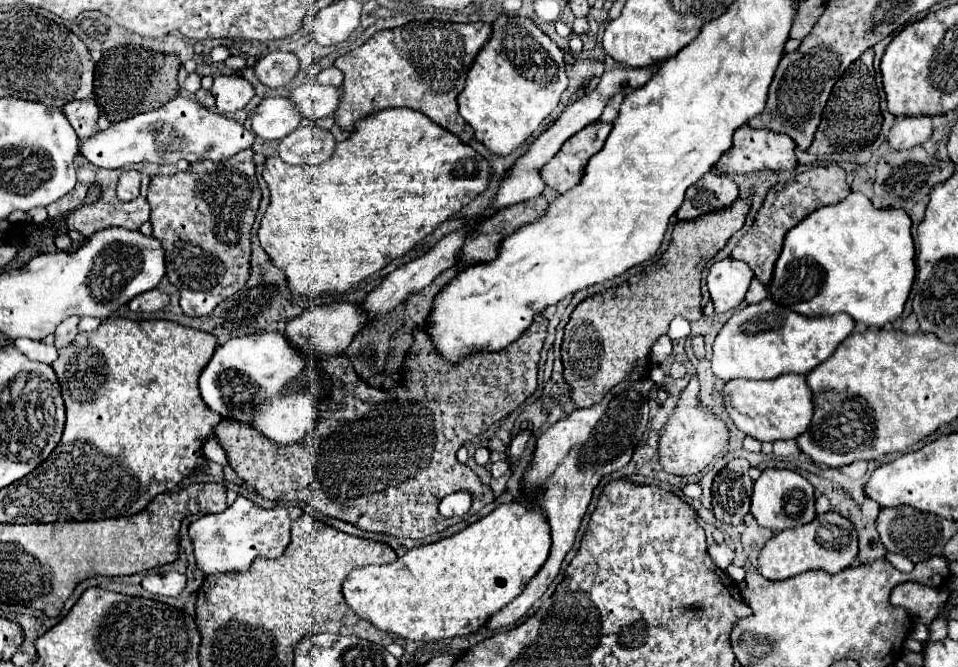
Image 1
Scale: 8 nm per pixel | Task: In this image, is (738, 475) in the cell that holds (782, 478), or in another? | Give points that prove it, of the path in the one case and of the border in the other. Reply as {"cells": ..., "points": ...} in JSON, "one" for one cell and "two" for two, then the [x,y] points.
{"cells":"two","points":[[750,514],[751,498],[753,493],[753,482]]}

